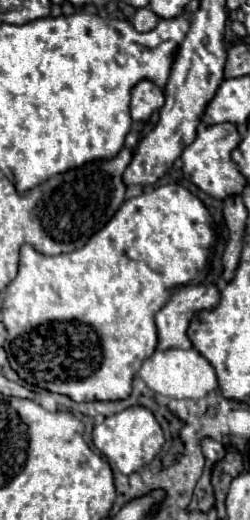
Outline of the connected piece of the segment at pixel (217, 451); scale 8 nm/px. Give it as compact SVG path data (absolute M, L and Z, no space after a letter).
M204 439L202 441L202 451L204 451L204 457L210 459L212 463L216 461L222 461L226 457L226 449L220 441L214 441L214 439Z

